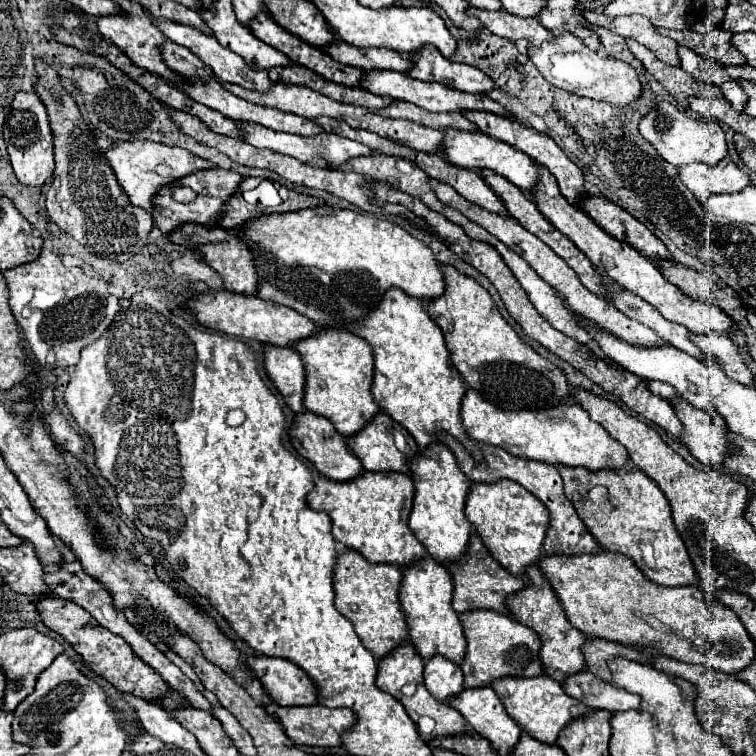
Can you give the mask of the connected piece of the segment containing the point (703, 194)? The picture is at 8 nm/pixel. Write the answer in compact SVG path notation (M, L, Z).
M724 158L718 166L706 166L704 162L694 162L678 168L684 186L700 200L708 202L710 194L716 192L740 192L750 184L746 172L742 172L730 158Z

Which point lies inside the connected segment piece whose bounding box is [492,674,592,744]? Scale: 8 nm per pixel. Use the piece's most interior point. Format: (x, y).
(538, 705)

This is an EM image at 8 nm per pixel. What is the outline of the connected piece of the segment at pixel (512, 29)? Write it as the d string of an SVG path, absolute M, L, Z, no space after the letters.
M474 6L468 8L468 14L476 16L482 22L482 26L486 30L490 30L492 34L508 38L512 42L524 38L524 40L530 40L534 46L540 46L542 42L552 40L550 30L546 30L538 22L538 18L518 18L510 12L506 12L504 8L492 12L492 10L478 10Z

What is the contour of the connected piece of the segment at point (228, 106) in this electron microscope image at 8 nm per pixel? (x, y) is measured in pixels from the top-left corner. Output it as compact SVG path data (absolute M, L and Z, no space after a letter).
M166 40L164 48L162 48L162 54L164 54L164 60L168 64L168 68L172 68L174 72L182 74L188 82L180 84L180 88L196 102L200 104L206 104L208 108L212 110L218 110L220 114L236 120L236 122L252 122L252 124L262 124L266 128L272 128L272 130L280 130L280 132L290 132L290 134L298 134L298 136L318 136L324 132L324 128L320 124L316 124L314 120L308 120L308 118L302 118L302 116L296 116L296 114L290 114L290 112L282 112L282 110L274 110L274 108L264 108L264 106L256 106L256 104L250 104L238 96L234 96L232 92L228 92L222 82L218 80L218 76L210 70L210 66L206 66L198 56L194 56L190 50L186 50L184 46L178 46L170 40Z

